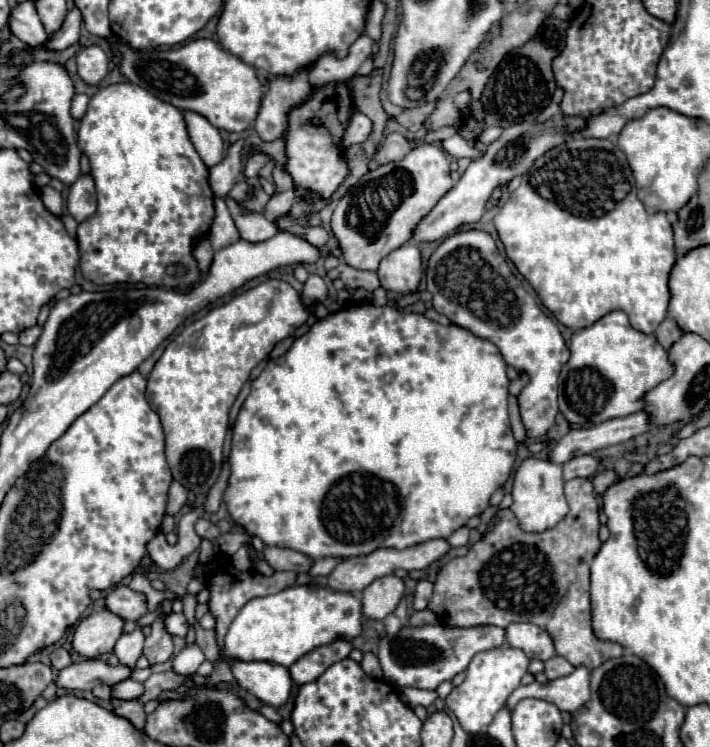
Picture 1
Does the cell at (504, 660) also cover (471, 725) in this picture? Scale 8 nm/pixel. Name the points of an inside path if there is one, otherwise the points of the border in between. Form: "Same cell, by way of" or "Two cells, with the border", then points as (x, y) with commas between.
Same cell, by way of (501, 673)

